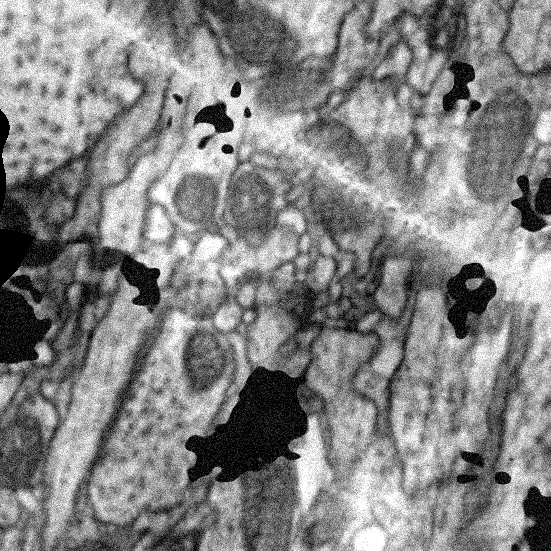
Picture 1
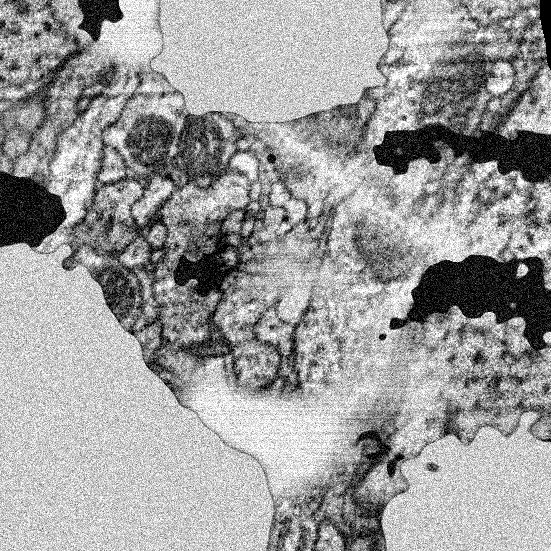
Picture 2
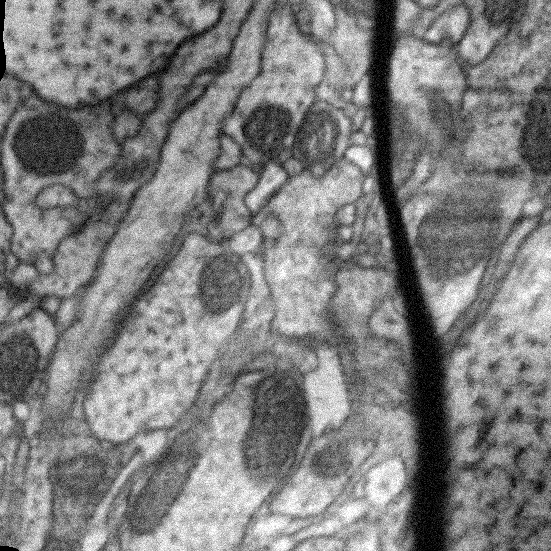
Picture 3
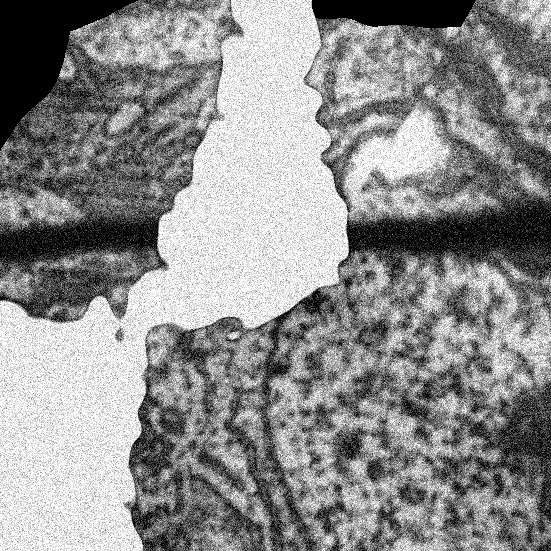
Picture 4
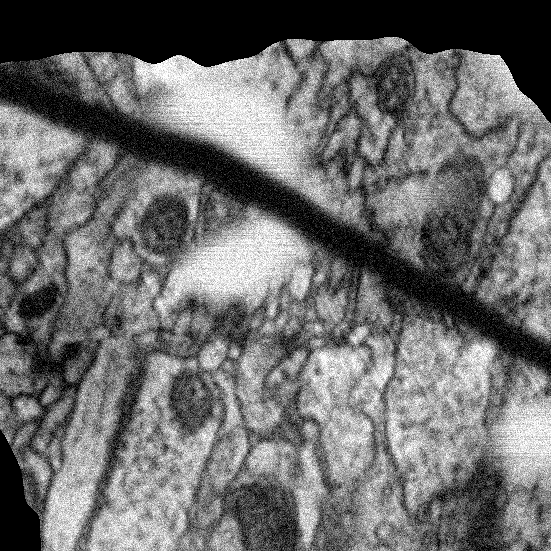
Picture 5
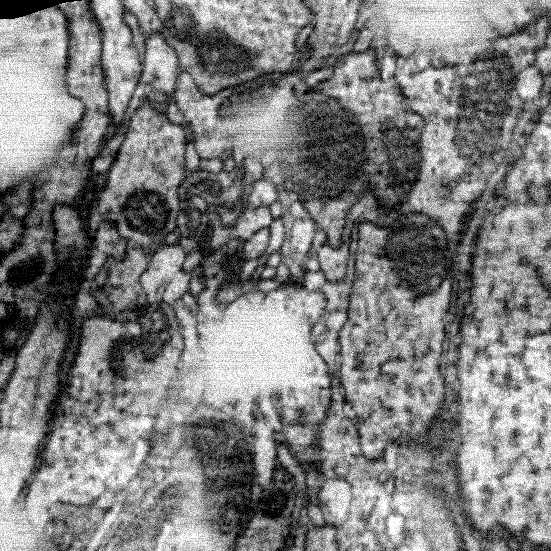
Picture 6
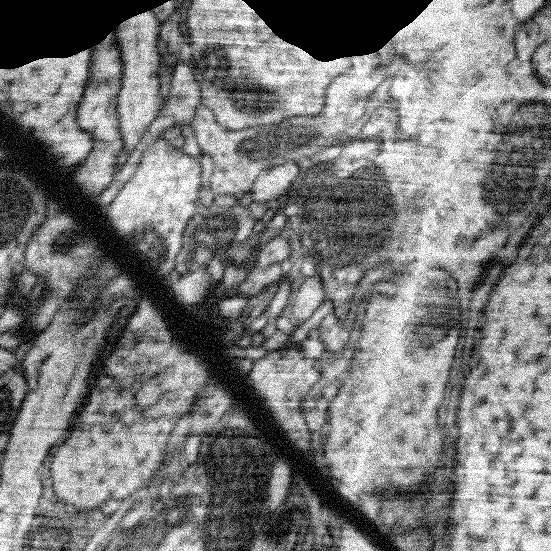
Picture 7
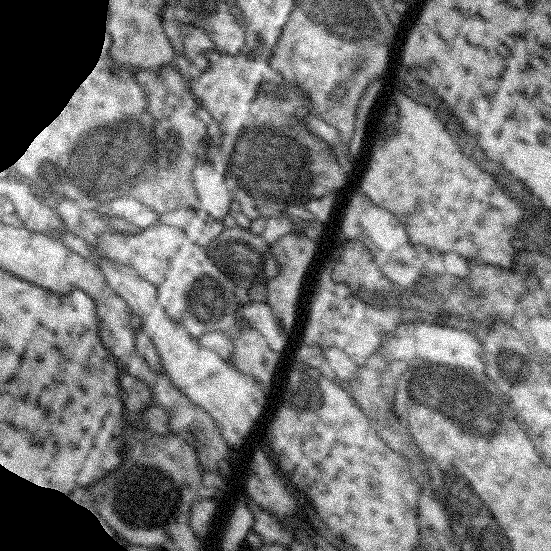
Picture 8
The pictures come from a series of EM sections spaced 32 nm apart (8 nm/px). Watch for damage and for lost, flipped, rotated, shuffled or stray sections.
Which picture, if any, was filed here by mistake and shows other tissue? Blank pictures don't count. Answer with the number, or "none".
4

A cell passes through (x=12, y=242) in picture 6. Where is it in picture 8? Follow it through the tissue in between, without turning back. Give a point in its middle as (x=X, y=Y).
(x=157, y=419)

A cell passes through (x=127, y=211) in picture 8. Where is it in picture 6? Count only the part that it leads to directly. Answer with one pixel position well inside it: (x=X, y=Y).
(x=160, y=73)

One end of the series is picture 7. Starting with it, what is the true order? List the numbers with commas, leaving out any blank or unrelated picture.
7, 6, 5, 1, 2, 3, 8

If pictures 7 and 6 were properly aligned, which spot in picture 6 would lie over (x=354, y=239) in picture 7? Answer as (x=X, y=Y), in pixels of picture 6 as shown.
(x=333, y=179)

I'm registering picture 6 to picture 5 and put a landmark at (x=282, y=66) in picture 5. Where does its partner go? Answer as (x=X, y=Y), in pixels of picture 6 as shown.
(x=291, y=0)

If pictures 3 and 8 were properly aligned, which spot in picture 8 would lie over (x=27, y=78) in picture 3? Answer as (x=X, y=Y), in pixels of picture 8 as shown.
(x=71, y=486)

